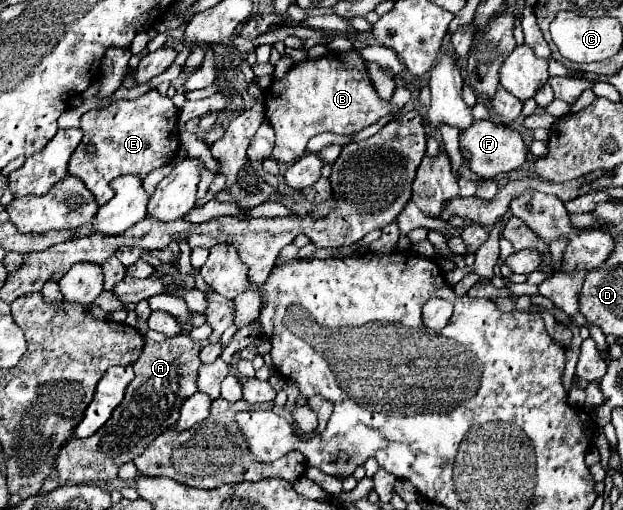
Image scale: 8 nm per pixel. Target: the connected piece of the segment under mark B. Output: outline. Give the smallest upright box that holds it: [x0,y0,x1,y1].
[263,53,401,163]

